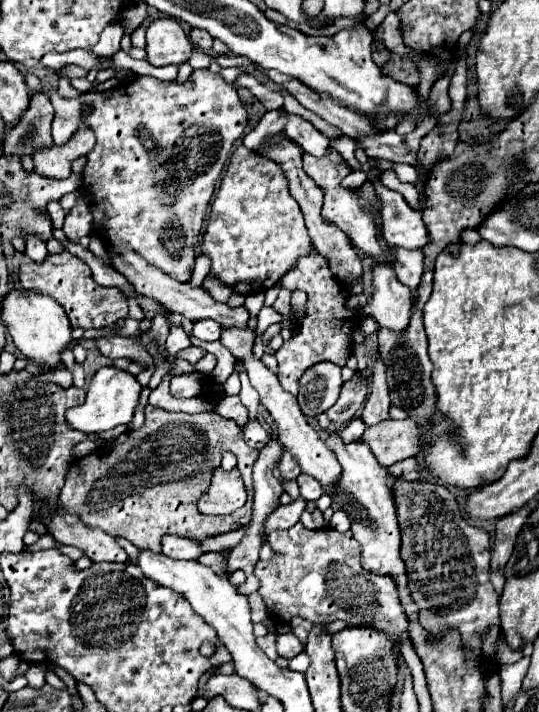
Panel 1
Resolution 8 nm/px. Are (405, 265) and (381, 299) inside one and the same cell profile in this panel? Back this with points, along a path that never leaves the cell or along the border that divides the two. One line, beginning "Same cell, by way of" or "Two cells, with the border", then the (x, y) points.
Two cells, with the border (391, 264), (396, 272), (397, 278), (406, 287), (409, 287), (412, 290)

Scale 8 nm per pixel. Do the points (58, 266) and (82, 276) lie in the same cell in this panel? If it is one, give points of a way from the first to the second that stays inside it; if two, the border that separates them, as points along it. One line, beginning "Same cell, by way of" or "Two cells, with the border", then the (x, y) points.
Same cell, by way of (68, 274)

